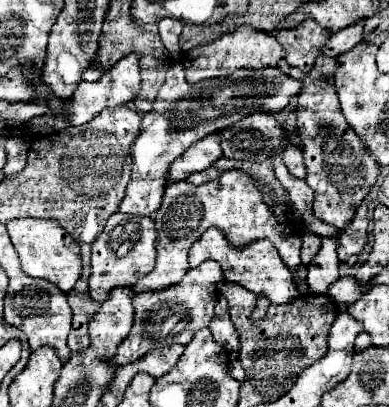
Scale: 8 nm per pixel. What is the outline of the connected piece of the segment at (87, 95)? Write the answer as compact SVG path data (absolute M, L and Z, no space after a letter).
M129 53L125 55L123 59L119 59L111 71L107 71L99 81L95 83L87 83L87 81L81 81L75 95L69 97L69 99L59 99L59 97L47 97L43 103L45 107L49 109L47 119L65 119L69 121L73 127L75 125L83 125L87 121L91 121L101 109L105 107L119 107L119 105L127 105L131 103L137 93L141 89L141 73L139 73L139 57L137 53Z

